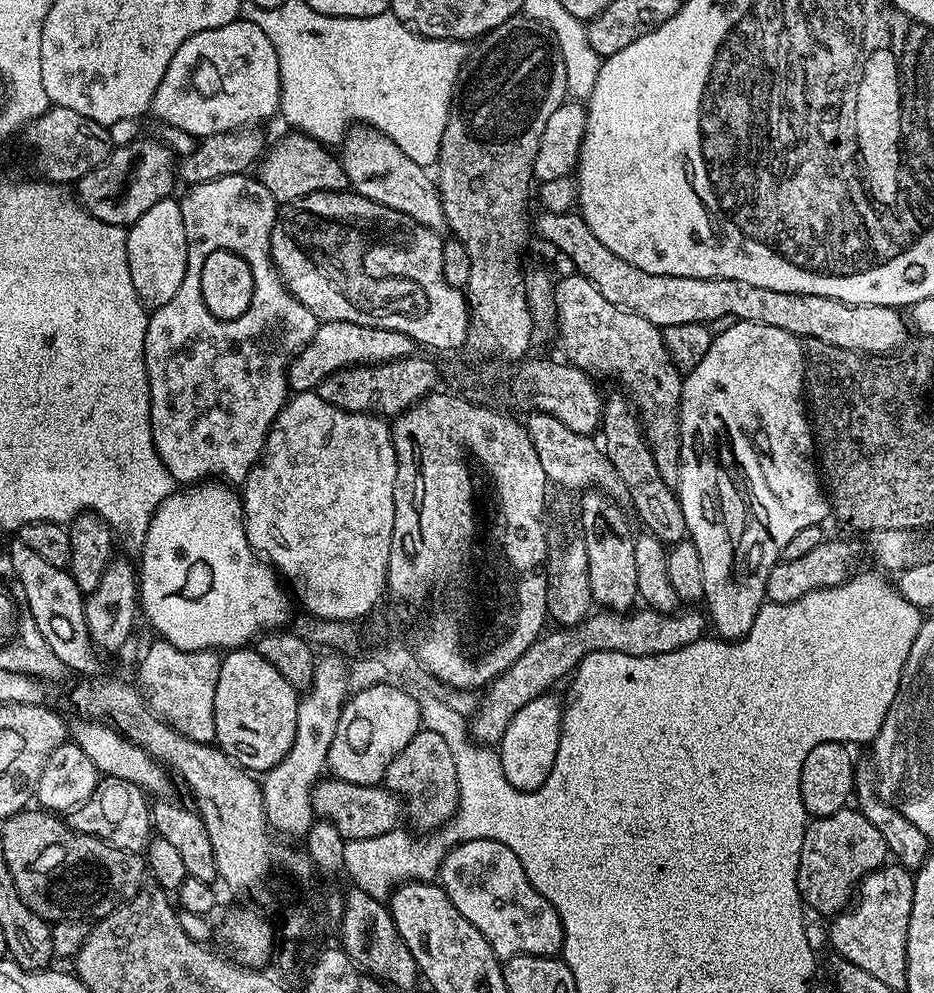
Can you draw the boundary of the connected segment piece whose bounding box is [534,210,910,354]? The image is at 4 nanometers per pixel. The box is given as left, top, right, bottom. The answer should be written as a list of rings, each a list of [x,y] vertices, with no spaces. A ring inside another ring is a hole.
[[[547,210],[539,213],[541,216],[534,220],[534,232],[541,236],[548,244],[553,244],[570,263],[575,271],[590,282],[594,282],[594,290],[606,298],[614,306],[626,310],[630,314],[638,314],[638,318],[646,318],[656,328],[661,330],[670,326],[686,326],[686,322],[695,324],[715,325],[715,320],[758,322],[762,326],[778,326],[778,330],[786,330],[790,334],[826,342],[830,346],[838,346],[842,350],[854,350],[869,354],[887,354],[895,352],[909,339],[910,328],[899,311],[886,306],[870,306],[869,304],[847,304],[838,302],[834,298],[822,298],[814,294],[790,294],[770,290],[766,286],[750,286],[750,282],[738,282],[730,278],[682,278],[681,276],[667,276],[666,274],[646,274],[646,270],[638,270],[638,266],[630,266],[618,254],[613,254],[607,246],[602,246],[598,238],[594,238],[594,230],[586,226],[586,222],[575,211],[556,214]]]

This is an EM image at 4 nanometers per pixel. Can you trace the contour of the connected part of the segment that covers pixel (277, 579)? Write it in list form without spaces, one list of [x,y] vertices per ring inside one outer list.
[[[209,478],[201,483],[185,487],[183,490],[174,490],[160,503],[150,526],[146,530],[146,538],[140,543],[138,553],[138,583],[140,586],[139,611],[148,619],[150,627],[156,631],[159,639],[178,646],[178,650],[190,650],[191,652],[206,652],[209,650],[235,650],[251,645],[261,632],[280,630],[285,627],[288,620],[289,593],[282,583],[281,577],[275,568],[263,559],[257,558],[252,548],[248,545],[246,530],[244,529],[244,506],[241,497],[235,487],[224,482],[217,482]]]

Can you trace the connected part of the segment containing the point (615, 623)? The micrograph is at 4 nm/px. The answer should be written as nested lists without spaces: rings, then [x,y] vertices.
[[[641,607],[640,612],[636,611],[596,610],[581,624],[560,626],[555,629],[557,632],[545,631],[540,639],[533,642],[530,650],[522,654],[522,658],[515,660],[479,693],[475,711],[470,716],[471,739],[481,746],[499,745],[502,734],[506,734],[506,726],[510,726],[510,718],[514,718],[514,714],[518,714],[526,702],[545,695],[551,689],[548,688],[551,684],[575,672],[585,652],[617,652],[631,656],[670,654],[674,650],[682,650],[682,646],[690,646],[705,635],[706,616],[703,611],[656,612],[646,607]]]

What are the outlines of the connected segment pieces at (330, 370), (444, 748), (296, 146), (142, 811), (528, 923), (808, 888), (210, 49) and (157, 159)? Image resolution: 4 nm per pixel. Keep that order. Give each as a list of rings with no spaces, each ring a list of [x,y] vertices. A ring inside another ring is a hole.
[[[329,320],[323,321],[316,329],[316,336],[301,350],[296,357],[292,360],[292,365],[288,368],[288,387],[293,393],[310,392],[316,390],[320,383],[323,382],[328,376],[341,372],[344,368],[353,368],[356,364],[389,364],[391,360],[404,360],[406,357],[413,355],[417,351],[418,345],[416,341],[412,340],[406,334],[402,334],[398,330],[382,330],[374,326],[358,326],[354,322],[330,322]]]
[[[421,727],[419,732],[406,742],[398,755],[386,766],[383,787],[399,796],[406,816],[417,824],[420,830],[435,830],[456,812],[458,802],[458,770],[454,770],[454,754],[442,734]]]
[[[295,130],[287,133],[276,145],[269,147],[259,161],[258,178],[277,202],[291,202],[319,192],[343,192],[349,187],[344,166],[327,147],[313,136]]]
[[[104,776],[96,783],[94,794],[86,798],[71,812],[67,813],[66,823],[82,834],[90,834],[99,840],[107,840],[115,848],[124,848],[137,854],[147,849],[148,841],[153,835],[150,800],[144,789],[134,782],[126,782],[122,778]]]
[[[497,840],[460,841],[449,848],[444,854],[444,859],[440,861],[438,883],[450,898],[450,902],[454,902],[458,914],[462,914],[462,918],[466,918],[466,922],[470,922],[470,926],[474,926],[478,930],[478,934],[482,934],[482,938],[486,938],[486,942],[490,942],[490,950],[494,950],[494,954],[500,961],[503,962],[521,954],[555,957],[561,955],[564,947],[562,922],[558,918],[554,906],[550,906],[550,902],[546,902],[546,898],[542,898],[542,894],[538,894],[538,890],[534,890],[534,886],[530,886],[518,858],[514,858],[514,850],[510,850],[510,846],[502,846],[502,842]]]
[[[849,806],[829,816],[817,816],[811,821],[802,838],[802,854],[798,858],[798,890],[809,909],[821,912],[825,918],[831,918],[849,907],[854,889],[865,876],[876,868],[883,868],[889,859],[886,839],[878,832],[878,827],[868,821],[855,807]]]
[[[238,18],[226,26],[218,26],[214,30],[202,30],[182,46],[178,46],[178,54],[170,58],[170,66],[166,66],[166,74],[162,82],[158,82],[158,90],[152,99],[151,115],[161,120],[161,125],[177,128],[186,134],[203,138],[233,132],[235,128],[263,125],[263,120],[274,117],[280,111],[280,75],[278,74],[278,54],[274,50],[274,42],[258,30],[258,26],[247,18]]]
[[[137,138],[113,147],[104,164],[75,181],[74,195],[78,203],[102,222],[131,226],[154,202],[169,199],[173,195],[172,187],[178,184],[178,160],[167,144],[156,140]]]

